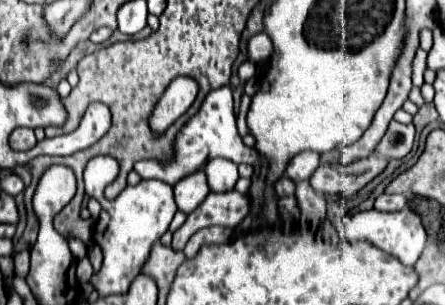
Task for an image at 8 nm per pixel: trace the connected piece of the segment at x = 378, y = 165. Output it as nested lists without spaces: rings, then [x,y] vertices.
[[[362,157],[350,165],[340,163],[322,163],[310,177],[310,185],[316,193],[328,195],[342,195],[352,197],[358,193],[366,183],[370,183],[376,175],[380,175],[388,165],[384,157]]]

